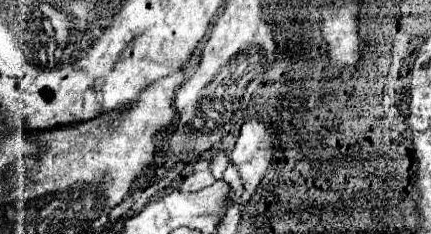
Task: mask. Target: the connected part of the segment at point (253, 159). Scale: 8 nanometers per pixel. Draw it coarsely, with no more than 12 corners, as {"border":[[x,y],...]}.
{"border":[[262,120],[242,124],[230,160],[244,184],[256,192],[272,164],[272,134]]}

